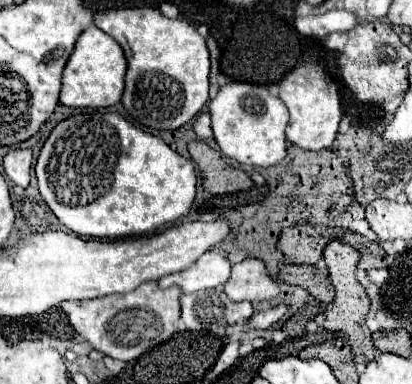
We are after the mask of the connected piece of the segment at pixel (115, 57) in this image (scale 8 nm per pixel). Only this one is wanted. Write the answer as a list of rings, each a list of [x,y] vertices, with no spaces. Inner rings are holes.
[[[89,26],[77,40],[75,50],[63,72],[63,88],[59,102],[71,108],[107,108],[121,100],[123,78],[127,70],[127,58],[123,58],[123,48],[97,26]]]

